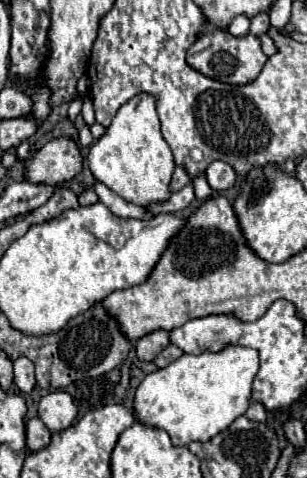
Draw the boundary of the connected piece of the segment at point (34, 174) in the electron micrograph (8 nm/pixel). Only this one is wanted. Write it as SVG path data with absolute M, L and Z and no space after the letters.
M69 136L53 138L25 160L25 180L35 184L61 184L73 180L83 168L83 156Z

